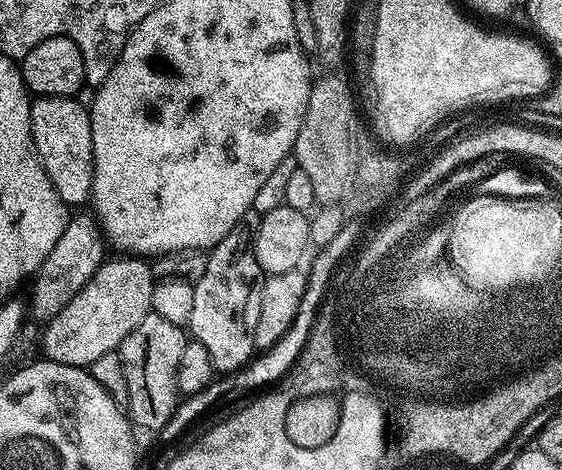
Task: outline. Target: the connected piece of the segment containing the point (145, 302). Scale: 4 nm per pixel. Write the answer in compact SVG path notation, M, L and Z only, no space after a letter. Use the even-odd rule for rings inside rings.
M115 256L104 261L97 268L88 283L56 315L49 318L46 323L47 331L43 334L43 350L46 361L57 364L69 364L70 366L82 366L90 368L93 360L97 360L106 354L118 351L125 336L145 320L145 316L151 313L151 301L153 300L153 288L156 279L151 275L151 262L143 256Z

